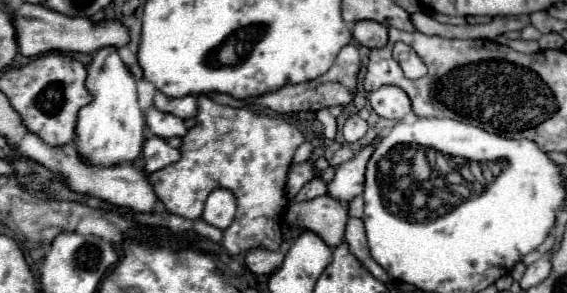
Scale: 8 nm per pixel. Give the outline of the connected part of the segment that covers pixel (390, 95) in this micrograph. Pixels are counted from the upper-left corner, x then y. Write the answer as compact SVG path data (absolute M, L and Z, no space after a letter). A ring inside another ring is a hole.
M392 85L380 87L378 91L368 93L368 101L370 101L372 109L384 119L400 121L404 115L408 115L412 111L408 95L400 87L392 87Z

